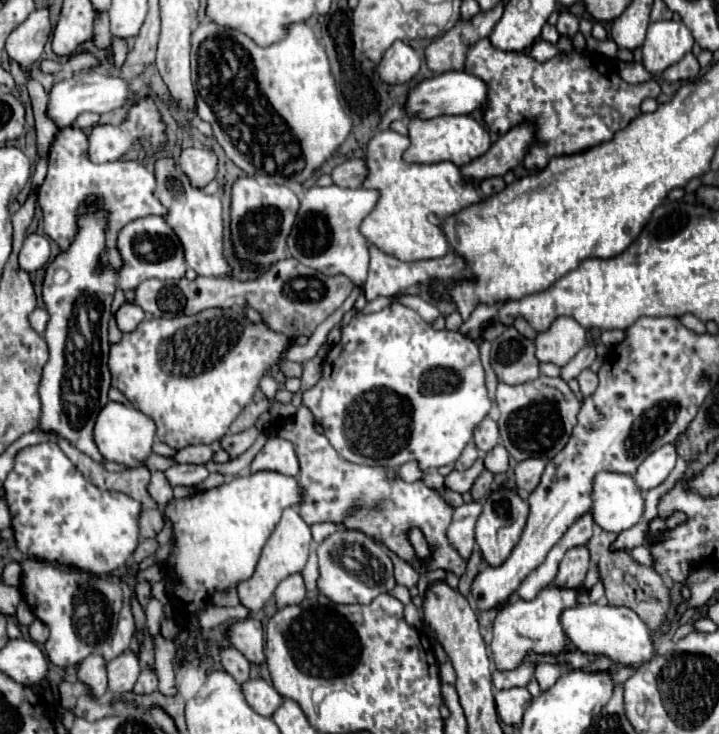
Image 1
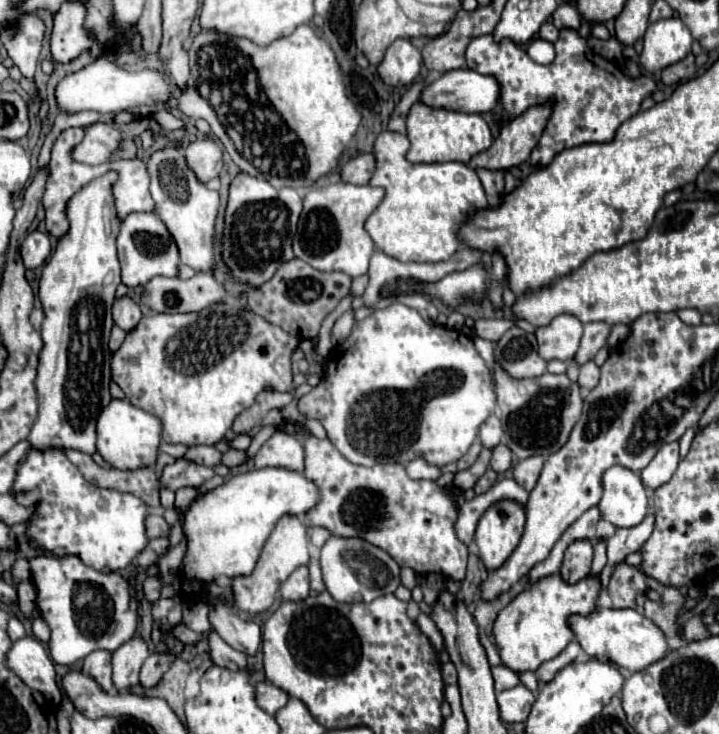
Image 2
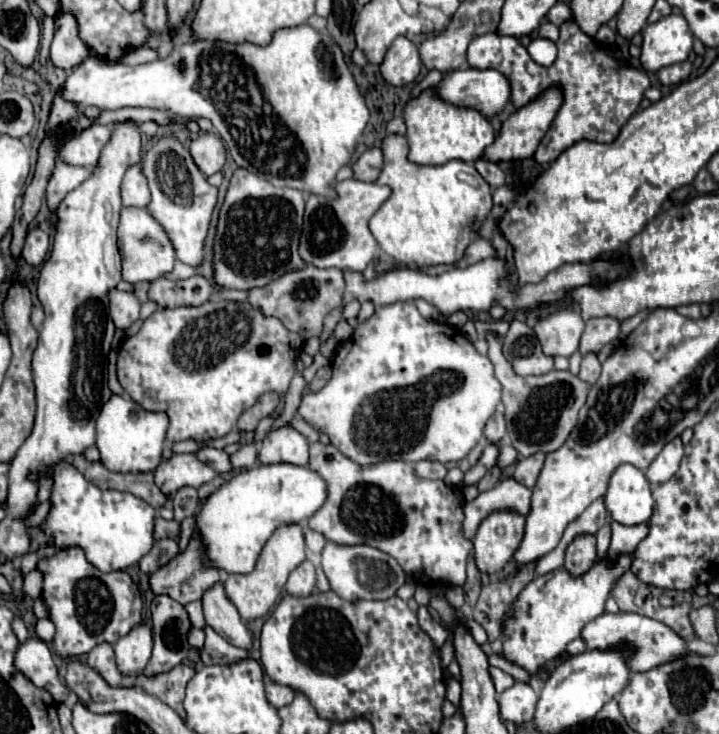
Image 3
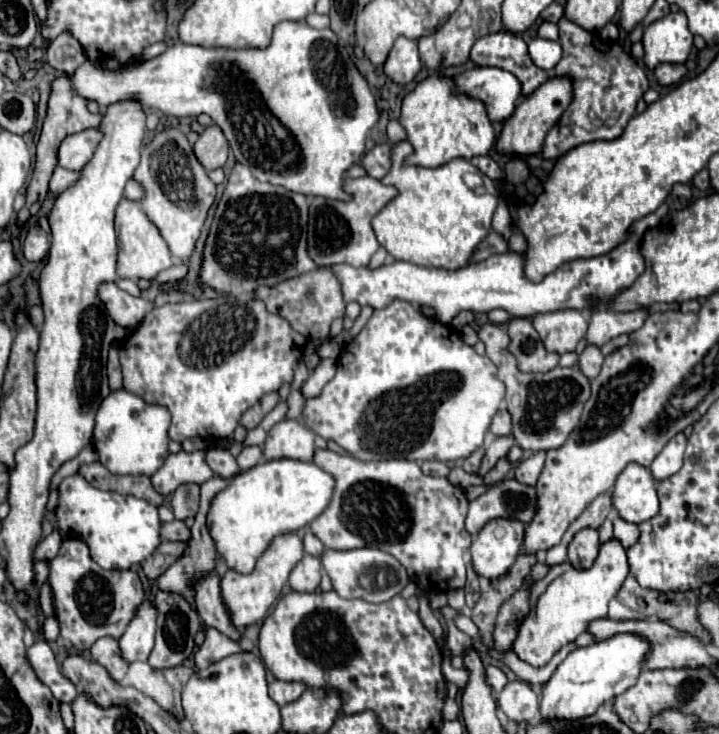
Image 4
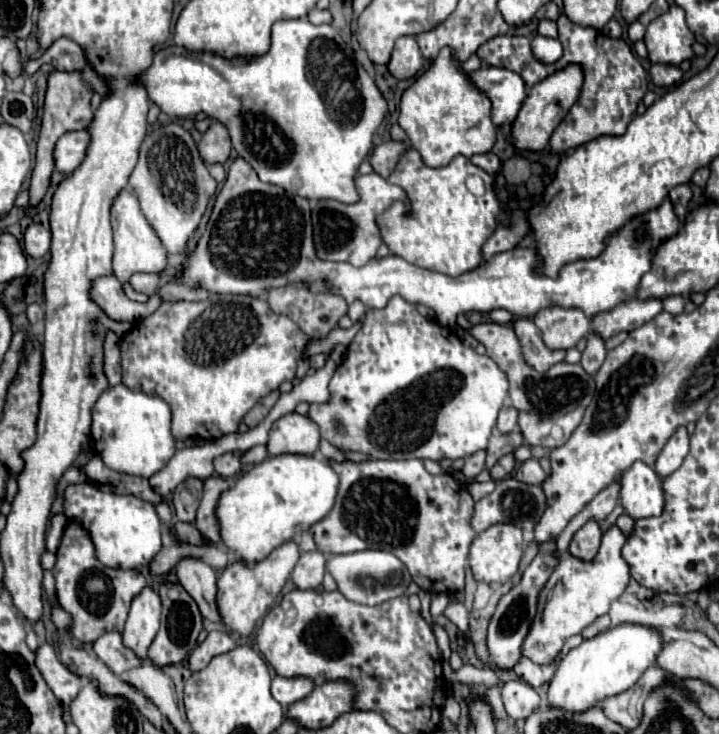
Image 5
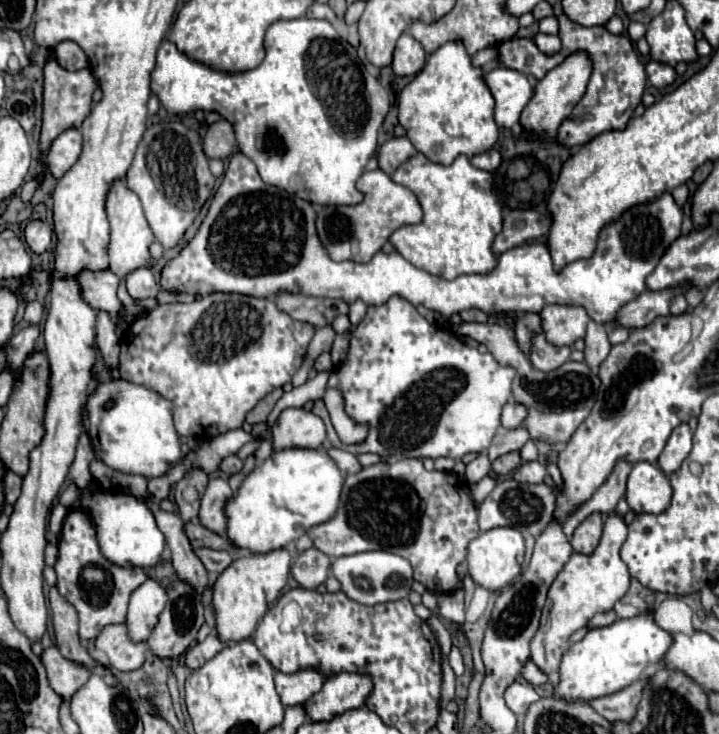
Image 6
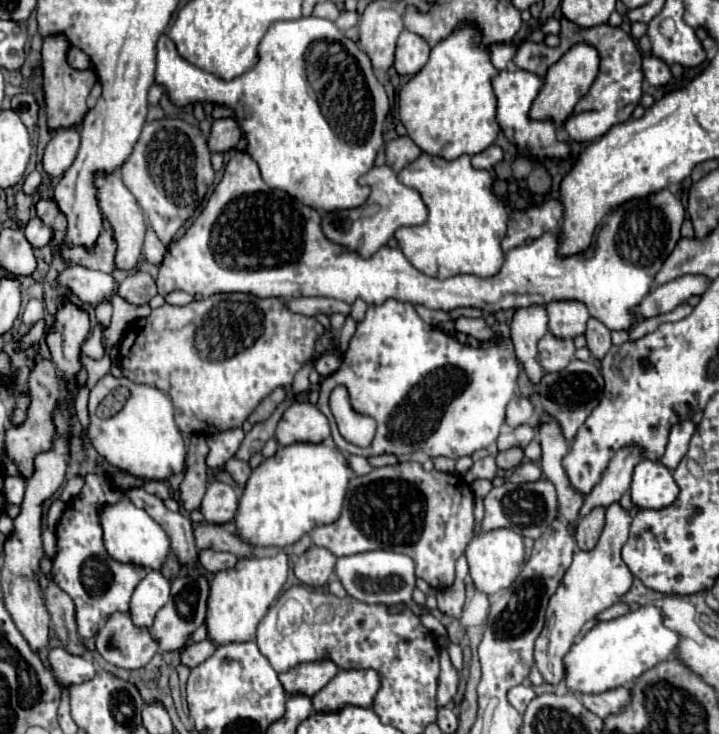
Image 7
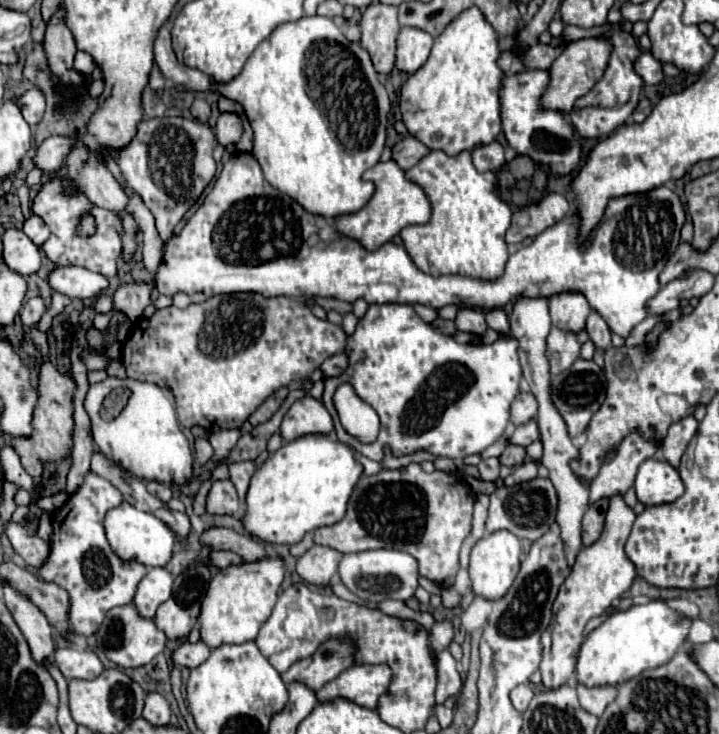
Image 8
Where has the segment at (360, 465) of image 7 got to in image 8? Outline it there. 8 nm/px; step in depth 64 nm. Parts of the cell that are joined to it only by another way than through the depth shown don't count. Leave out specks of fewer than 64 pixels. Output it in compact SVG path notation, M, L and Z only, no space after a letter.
M358 455L357 458L358 462L360 462L364 466L363 475L365 476L377 474L382 469L380 462L370 460L369 458L362 455Z

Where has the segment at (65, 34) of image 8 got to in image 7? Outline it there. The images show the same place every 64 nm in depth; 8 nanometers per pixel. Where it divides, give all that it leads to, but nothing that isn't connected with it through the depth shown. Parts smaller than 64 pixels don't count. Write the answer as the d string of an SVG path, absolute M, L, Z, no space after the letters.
M54 34L44 38L42 46L42 70L44 70L44 92L46 92L46 112L48 112L48 126L52 130L78 126L88 112L86 98L90 94L90 88L96 82L96 74L92 70L74 70L70 68L66 60L66 52L72 44L66 36Z

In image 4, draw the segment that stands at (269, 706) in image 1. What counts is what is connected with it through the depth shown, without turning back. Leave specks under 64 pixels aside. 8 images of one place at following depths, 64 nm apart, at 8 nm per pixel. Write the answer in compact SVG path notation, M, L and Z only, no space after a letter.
M274 680L270 684L270 698L278 704L278 706L286 706L294 700L300 698L300 694L306 690L308 686L302 682L282 682L282 680Z

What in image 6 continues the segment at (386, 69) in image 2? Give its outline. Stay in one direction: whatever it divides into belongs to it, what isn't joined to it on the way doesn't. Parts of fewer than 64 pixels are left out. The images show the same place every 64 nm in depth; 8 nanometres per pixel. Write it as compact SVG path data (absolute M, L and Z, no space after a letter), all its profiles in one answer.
M404 32L398 38L396 52L394 52L394 62L392 62L394 74L414 76L422 70L424 62L426 62L426 52L424 52L422 44L418 44L418 40L414 40L414 36Z

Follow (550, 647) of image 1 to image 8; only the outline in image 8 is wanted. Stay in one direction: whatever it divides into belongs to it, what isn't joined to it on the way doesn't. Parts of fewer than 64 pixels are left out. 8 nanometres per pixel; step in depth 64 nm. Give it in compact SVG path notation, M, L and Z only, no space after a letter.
M612 496L610 498L610 508L606 514L606 526L602 536L582 548L576 556L576 564L562 584L556 604L560 604L556 616L554 616L554 628L552 628L552 648L550 654L542 660L540 664L540 674L542 674L542 684L546 688L560 688L564 686L570 676L574 674L576 668L576 658L584 640L584 626L588 620L600 616L614 600L618 600L628 588L632 586L636 578L636 568L630 562L630 558L624 552L626 538L630 534L630 528L634 524L634 510L624 502L622 496Z

